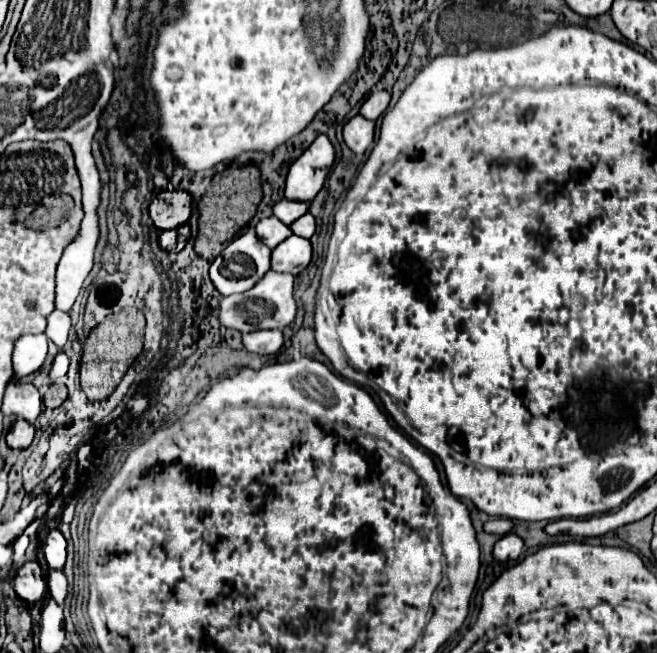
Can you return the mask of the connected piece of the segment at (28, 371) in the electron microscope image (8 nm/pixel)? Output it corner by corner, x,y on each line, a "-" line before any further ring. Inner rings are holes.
45,334
21,336
15,342
15,352
13,352
15,380
23,380
25,376
31,376
37,370
41,370
45,356
47,356
47,336

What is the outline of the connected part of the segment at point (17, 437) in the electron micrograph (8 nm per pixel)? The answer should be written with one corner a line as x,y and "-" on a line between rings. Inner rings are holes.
17,418
7,432
7,446
19,448
19,450
29,448
29,444
33,442
33,434
35,434
35,428
27,420

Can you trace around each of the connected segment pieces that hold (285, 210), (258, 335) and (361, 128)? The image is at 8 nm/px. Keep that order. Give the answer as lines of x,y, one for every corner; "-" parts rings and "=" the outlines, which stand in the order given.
281,200
273,206
273,214
287,226
293,224
299,216
307,214
311,208
311,202
297,202
297,200
=
278,329
249,332
249,334
243,336
243,344
251,352
275,356
283,346
283,332
=
357,114
343,126
343,140
357,154
365,154
365,150
373,144
375,138
375,122

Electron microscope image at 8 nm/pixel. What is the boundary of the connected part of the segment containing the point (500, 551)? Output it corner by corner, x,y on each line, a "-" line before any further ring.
505,534
497,540
493,556
501,562
507,562
507,560
517,560
521,552
523,552
523,540
517,534

